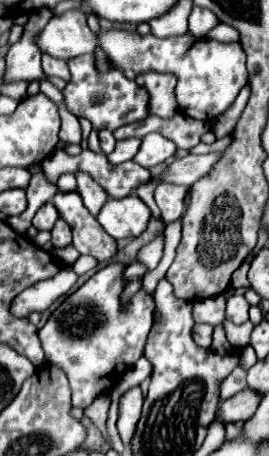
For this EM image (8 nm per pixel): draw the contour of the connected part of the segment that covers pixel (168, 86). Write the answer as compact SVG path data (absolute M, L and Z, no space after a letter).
M145 73L135 79L139 87L149 93L149 115L161 115L163 119L171 119L177 113L175 101L175 77L163 73Z

